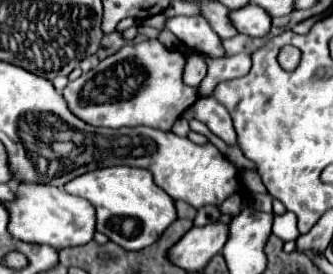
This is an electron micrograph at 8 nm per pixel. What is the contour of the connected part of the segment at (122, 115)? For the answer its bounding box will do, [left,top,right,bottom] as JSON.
[64,40,200,130]

